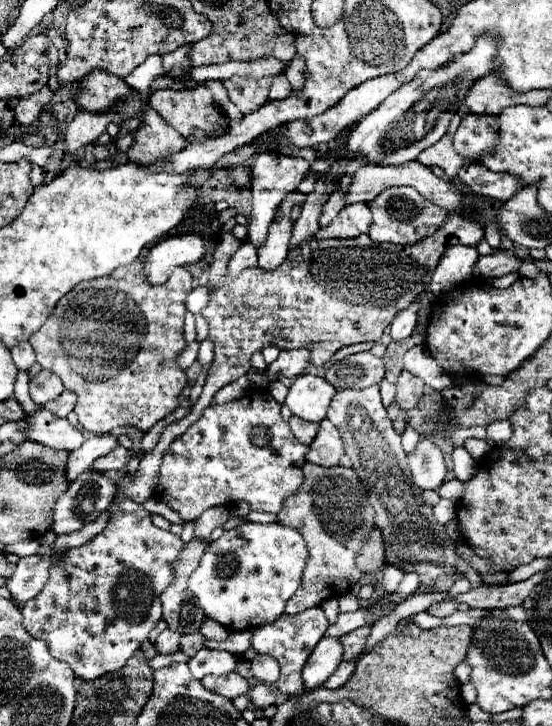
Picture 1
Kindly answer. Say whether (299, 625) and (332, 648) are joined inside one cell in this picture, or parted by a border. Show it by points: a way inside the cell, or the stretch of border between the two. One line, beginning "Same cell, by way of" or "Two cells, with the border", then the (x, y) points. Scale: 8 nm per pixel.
Two cells, with the border (309, 690), (304, 685), (302, 671), (314, 647), (325, 636)

